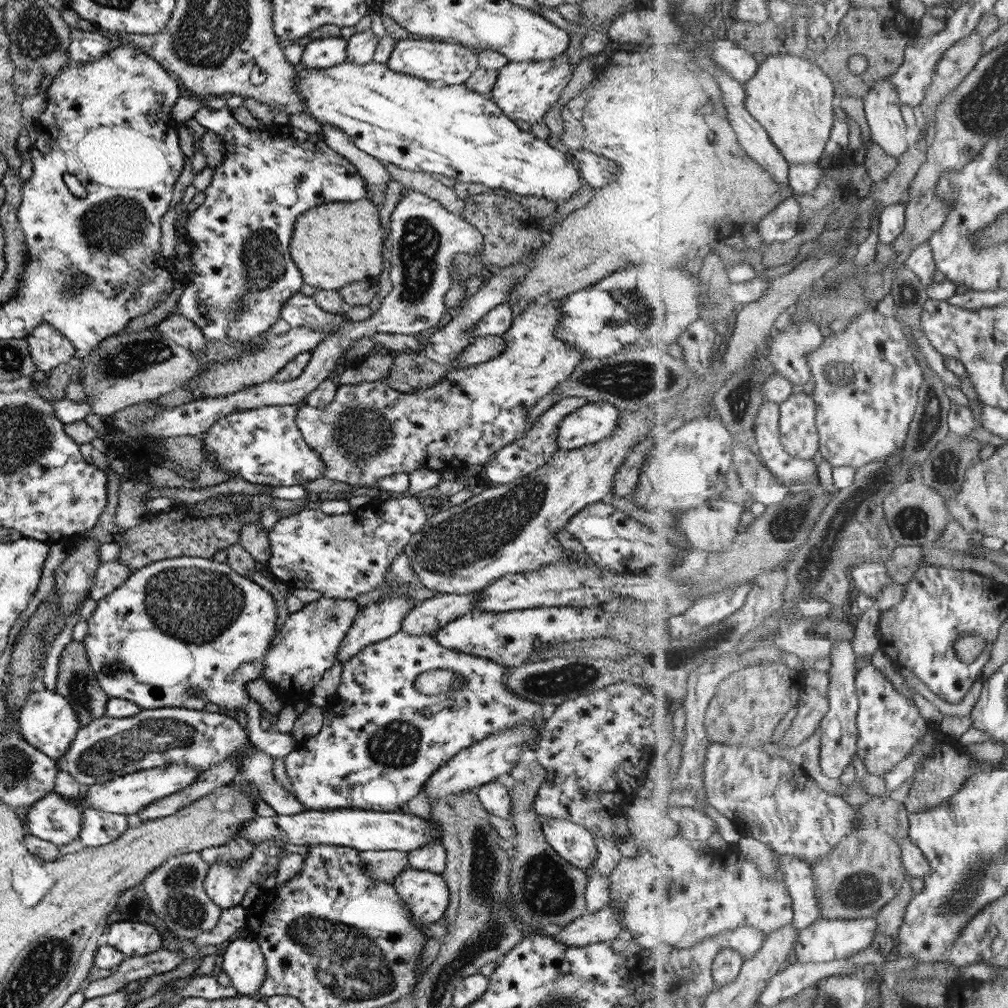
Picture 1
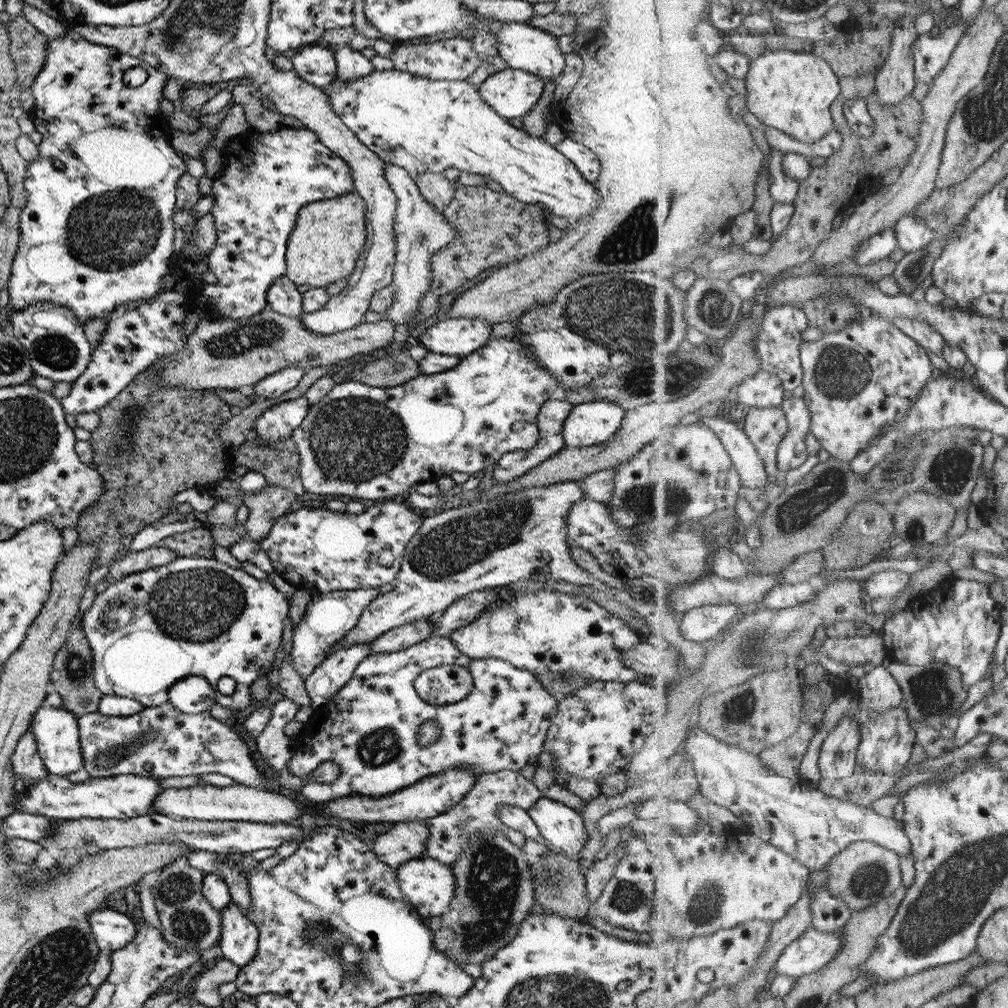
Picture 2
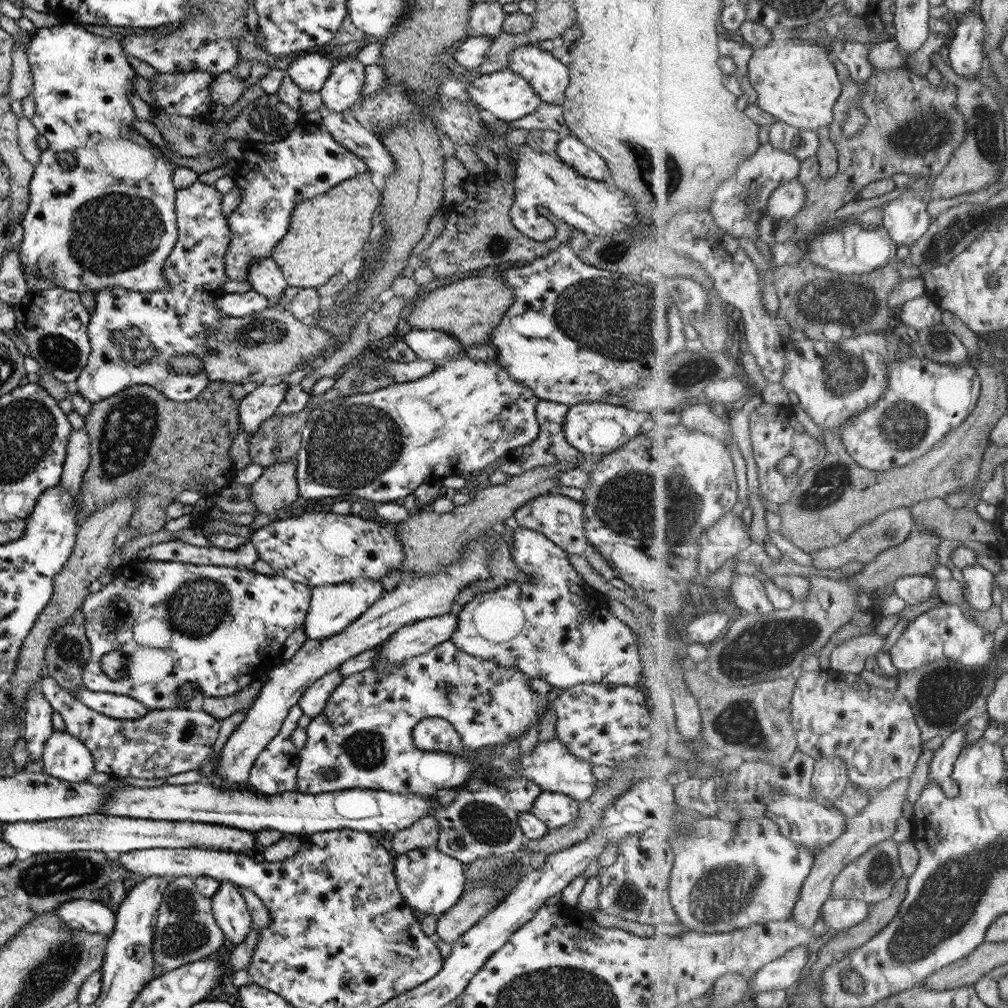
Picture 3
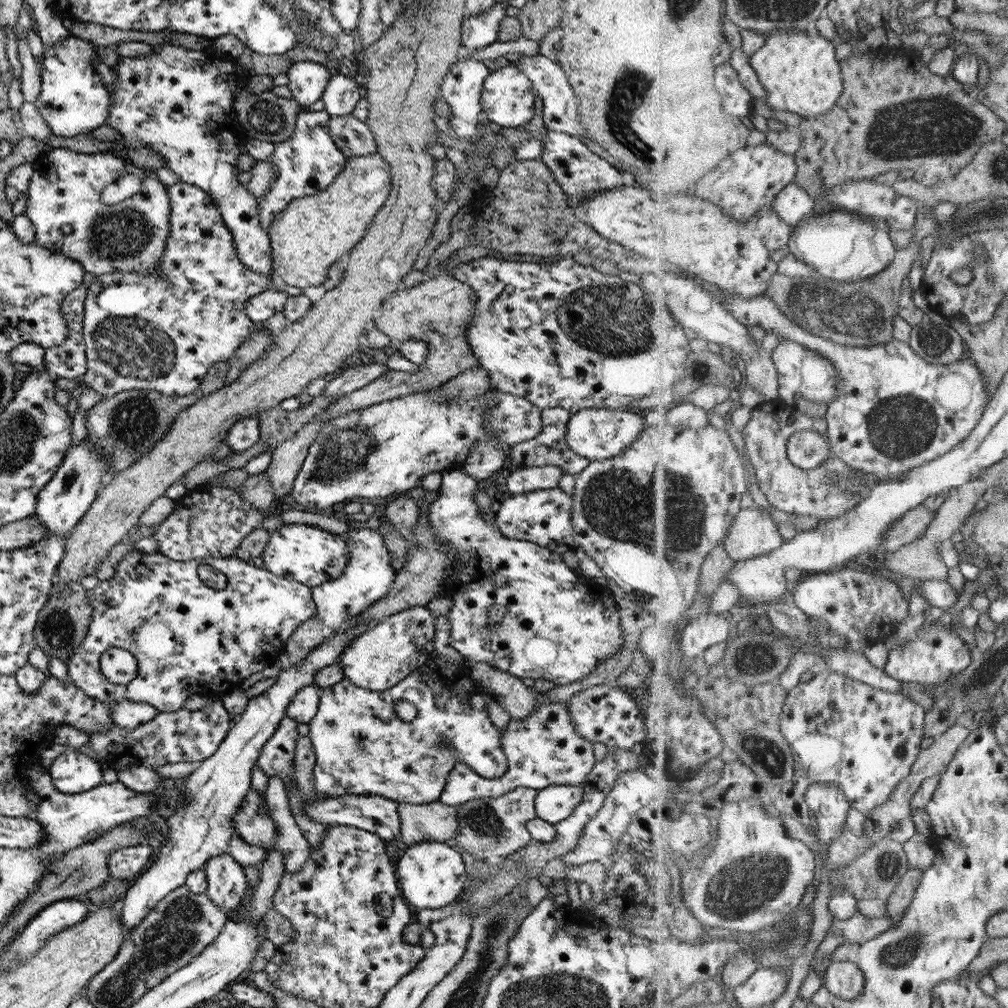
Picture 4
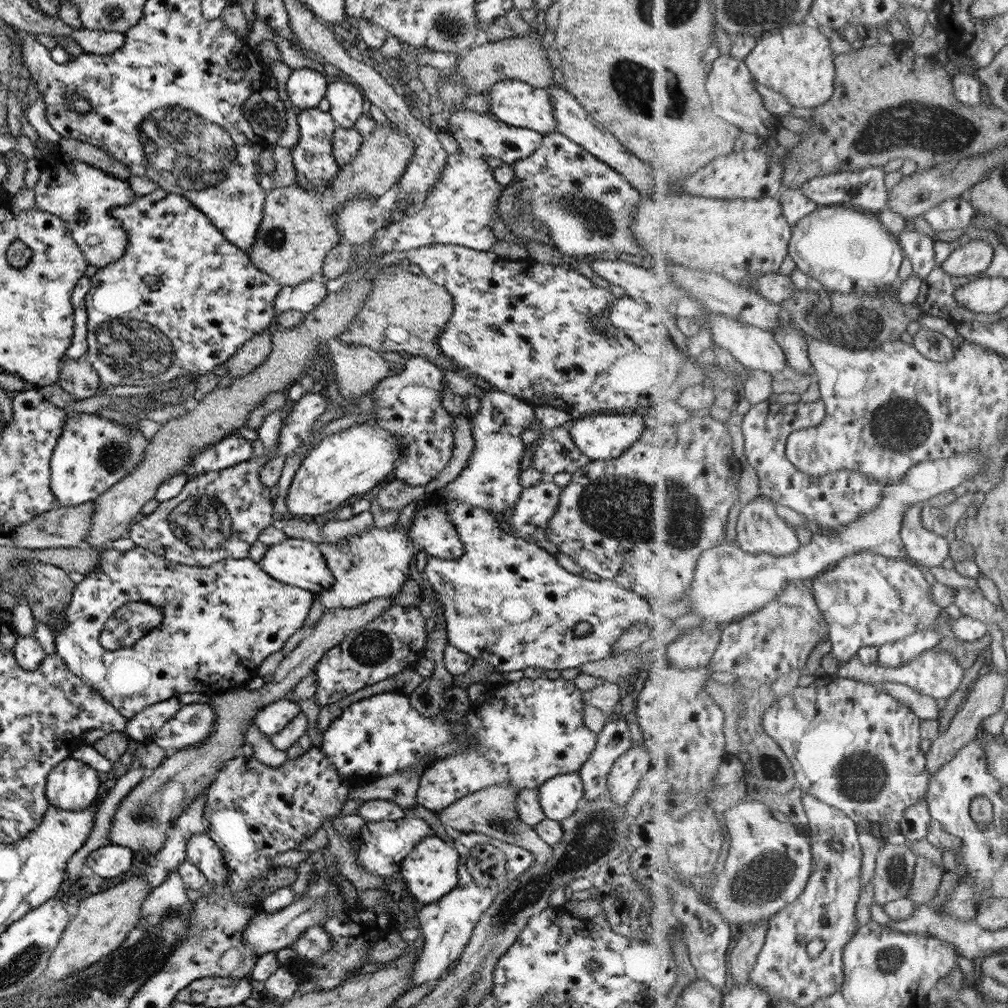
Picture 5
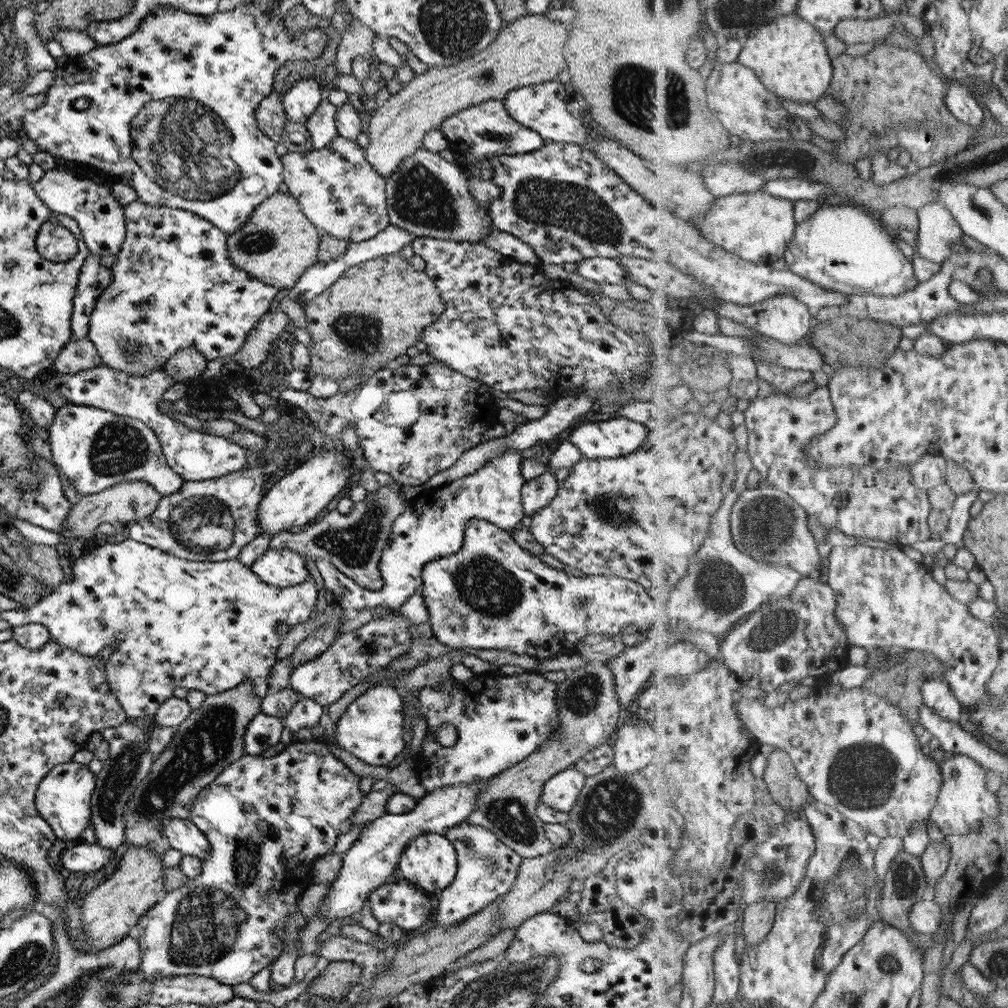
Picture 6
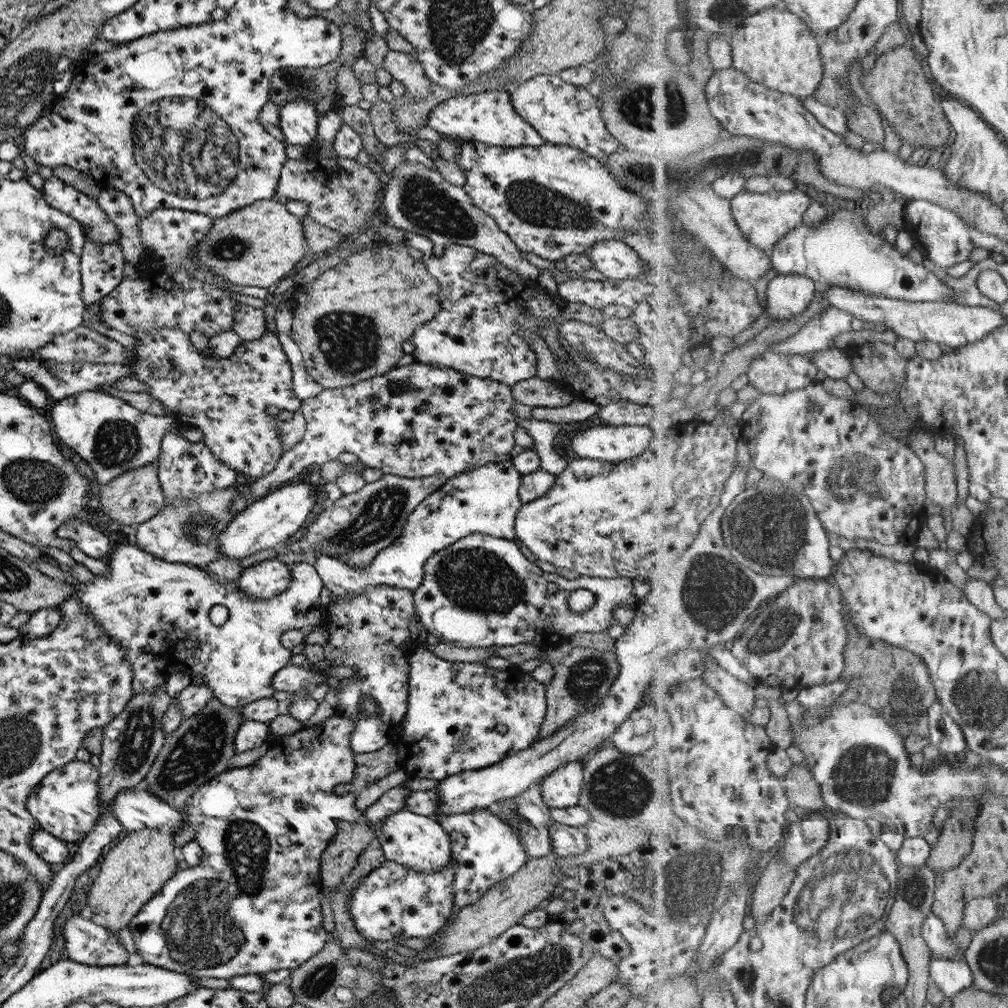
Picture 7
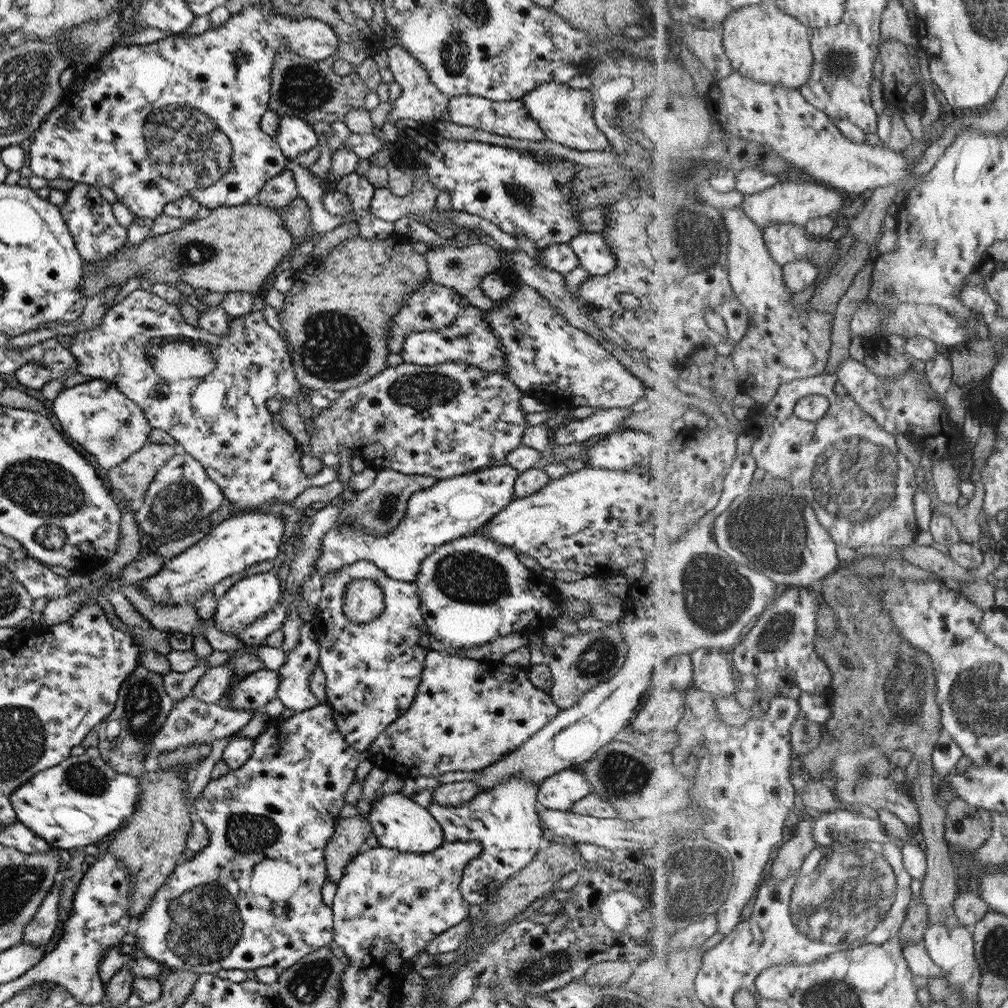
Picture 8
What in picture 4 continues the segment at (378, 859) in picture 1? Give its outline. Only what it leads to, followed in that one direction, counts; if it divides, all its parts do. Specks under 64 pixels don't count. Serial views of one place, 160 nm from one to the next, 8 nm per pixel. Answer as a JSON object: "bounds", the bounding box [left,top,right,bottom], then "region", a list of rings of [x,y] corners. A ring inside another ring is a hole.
{"bounds":[396,800,458,846],"region":[[[438,800],[420,805],[396,802],[396,811],[400,820],[397,838],[406,846],[425,840],[448,842],[458,827],[456,807]]]}

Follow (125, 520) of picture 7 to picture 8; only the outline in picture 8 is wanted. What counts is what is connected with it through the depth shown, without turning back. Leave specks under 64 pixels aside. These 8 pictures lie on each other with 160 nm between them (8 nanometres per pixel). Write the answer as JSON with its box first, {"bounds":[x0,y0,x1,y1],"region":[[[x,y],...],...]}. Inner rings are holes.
{"bounds":[107,444,175,509],"region":[[[147,444],[131,454],[117,466],[107,470],[107,482],[113,492],[130,500],[136,509],[151,480],[167,460],[175,457],[175,450],[169,444]]]}

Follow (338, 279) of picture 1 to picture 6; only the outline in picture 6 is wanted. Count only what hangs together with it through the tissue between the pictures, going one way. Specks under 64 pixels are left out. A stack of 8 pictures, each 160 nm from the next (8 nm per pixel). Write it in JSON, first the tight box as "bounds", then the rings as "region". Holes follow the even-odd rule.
{"bounds":[226,13,567,291],"region":[[[543,13],[526,14],[507,23],[487,48],[453,66],[427,68],[411,52],[407,52],[404,64],[409,66],[416,76],[411,77],[409,83],[402,86],[397,93],[391,95],[381,106],[377,107],[364,123],[368,143],[363,152],[366,161],[371,166],[369,169],[371,176],[381,175],[386,179],[395,172],[405,157],[412,155],[420,148],[423,134],[428,130],[437,129],[441,121],[448,116],[486,100],[501,101],[514,88],[556,80],[557,75],[565,68],[566,60],[562,55],[562,48],[567,37],[566,24],[543,16]],[[279,191],[255,205],[249,220],[235,232],[226,234],[226,251],[231,264],[244,270],[263,284],[285,291],[316,260],[321,232],[301,213],[297,201],[289,193]]]}

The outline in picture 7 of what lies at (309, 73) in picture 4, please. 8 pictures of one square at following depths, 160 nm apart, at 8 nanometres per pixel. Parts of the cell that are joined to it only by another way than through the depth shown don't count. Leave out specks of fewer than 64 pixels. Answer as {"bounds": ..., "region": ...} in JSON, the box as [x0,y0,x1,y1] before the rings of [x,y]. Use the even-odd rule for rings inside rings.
{"bounds":[278,100,318,147],"region":[[[296,100],[284,104],[278,110],[278,119],[285,142],[304,147],[315,140],[318,116],[310,102]]]}

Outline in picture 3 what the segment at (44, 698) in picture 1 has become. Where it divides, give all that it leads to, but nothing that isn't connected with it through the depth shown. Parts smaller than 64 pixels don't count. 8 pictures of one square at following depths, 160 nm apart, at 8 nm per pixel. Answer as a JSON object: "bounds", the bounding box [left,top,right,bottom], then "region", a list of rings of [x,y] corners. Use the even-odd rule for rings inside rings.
{"bounds":[38,731,94,782],"region":[[[55,731],[44,742],[38,769],[67,782],[85,782],[94,772],[91,753],[79,740],[64,731]]]}

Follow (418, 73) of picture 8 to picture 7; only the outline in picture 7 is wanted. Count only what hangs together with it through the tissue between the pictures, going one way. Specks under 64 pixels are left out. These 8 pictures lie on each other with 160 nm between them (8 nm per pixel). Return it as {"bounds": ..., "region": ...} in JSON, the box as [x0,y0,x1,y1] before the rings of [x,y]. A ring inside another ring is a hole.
{"bounds":[382,50,432,98],"region":[[[388,50],[382,59],[382,68],[392,79],[405,87],[412,98],[423,98],[432,90],[420,62],[412,53]]]}

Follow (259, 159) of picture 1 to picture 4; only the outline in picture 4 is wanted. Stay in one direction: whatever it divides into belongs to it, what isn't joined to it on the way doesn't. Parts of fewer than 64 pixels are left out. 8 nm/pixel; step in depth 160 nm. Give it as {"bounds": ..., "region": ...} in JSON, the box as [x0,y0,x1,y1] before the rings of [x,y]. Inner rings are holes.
{"bounds":[257,108,344,232],"region":[[[301,108],[296,112],[294,131],[287,140],[274,143],[274,151],[268,161],[276,168],[276,177],[270,189],[263,195],[257,196],[259,223],[266,232],[269,223],[277,220],[283,212],[283,207],[295,197],[307,196],[322,191],[333,182],[338,172],[344,167],[343,154],[333,144],[328,133],[328,120],[330,116],[322,109],[320,111],[307,111]]]}

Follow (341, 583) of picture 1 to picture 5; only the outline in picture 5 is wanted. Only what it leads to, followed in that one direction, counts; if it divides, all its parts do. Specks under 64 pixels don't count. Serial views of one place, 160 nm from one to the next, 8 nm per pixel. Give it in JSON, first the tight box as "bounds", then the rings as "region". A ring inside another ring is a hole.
{"bounds":[258,537,332,594],"region":[[[286,537],[285,540],[267,546],[258,566],[272,579],[297,588],[310,589],[314,594],[326,590],[332,583],[331,573],[328,571],[325,559],[317,551],[317,545],[302,539]]]}

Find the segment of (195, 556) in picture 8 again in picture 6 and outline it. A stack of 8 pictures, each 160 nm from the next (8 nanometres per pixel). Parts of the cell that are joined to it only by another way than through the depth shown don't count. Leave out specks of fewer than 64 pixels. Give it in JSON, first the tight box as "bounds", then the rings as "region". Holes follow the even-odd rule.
{"bounds":[256,450,355,537],"region":[[[322,450],[320,454],[277,480],[257,505],[256,535],[267,532],[271,537],[277,532],[294,531],[298,526],[313,520],[325,505],[349,484],[349,478],[355,471],[351,471],[348,457],[350,456],[345,451]]]}

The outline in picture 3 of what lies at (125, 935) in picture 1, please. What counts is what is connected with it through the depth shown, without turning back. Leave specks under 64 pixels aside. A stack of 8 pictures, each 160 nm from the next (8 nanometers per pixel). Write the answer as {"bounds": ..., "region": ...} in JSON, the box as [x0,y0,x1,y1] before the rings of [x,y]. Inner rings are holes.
{"bounds":[55,896,115,938],"region":[[[92,896],[62,903],[55,910],[61,923],[69,929],[99,934],[107,938],[115,926],[115,911],[94,900]]]}

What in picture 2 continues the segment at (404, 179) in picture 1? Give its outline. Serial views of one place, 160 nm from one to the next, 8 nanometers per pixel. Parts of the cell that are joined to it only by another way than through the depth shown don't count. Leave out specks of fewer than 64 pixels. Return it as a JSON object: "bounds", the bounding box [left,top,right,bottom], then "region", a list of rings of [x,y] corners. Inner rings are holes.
{"bounds":[411,172,454,214],"region":[[[443,172],[415,173],[411,178],[423,201],[431,204],[431,207],[439,214],[442,213],[454,195],[454,186],[445,178]]]}

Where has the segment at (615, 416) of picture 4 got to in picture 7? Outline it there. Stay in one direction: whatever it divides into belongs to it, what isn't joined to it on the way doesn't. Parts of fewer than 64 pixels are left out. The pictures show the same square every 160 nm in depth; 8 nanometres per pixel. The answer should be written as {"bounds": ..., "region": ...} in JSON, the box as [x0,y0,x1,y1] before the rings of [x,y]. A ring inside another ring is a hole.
{"bounds":[570,425,654,463],"region":[[[599,425],[577,432],[570,449],[577,457],[619,463],[637,457],[653,438],[654,425]]]}

